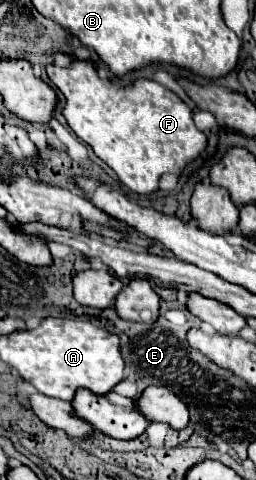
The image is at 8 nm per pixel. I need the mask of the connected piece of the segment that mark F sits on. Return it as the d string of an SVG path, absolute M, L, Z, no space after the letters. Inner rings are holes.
M73 58L69 66L47 64L47 74L65 96L61 112L69 128L137 194L155 192L161 174L181 174L183 166L207 146L205 134L193 124L191 108L175 92L155 80L139 78L129 86L111 84L99 78L91 62L77 58Z

